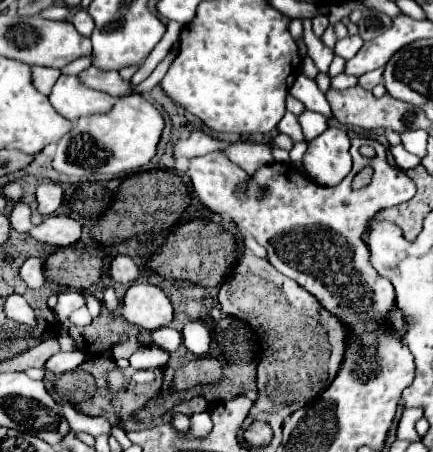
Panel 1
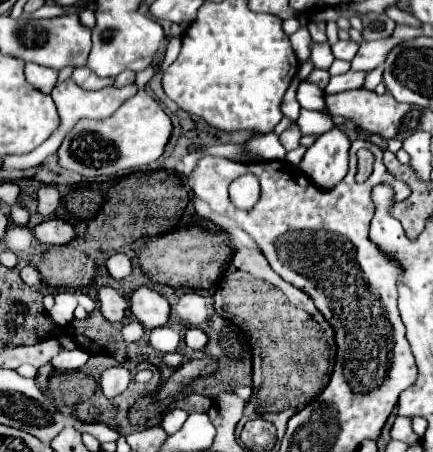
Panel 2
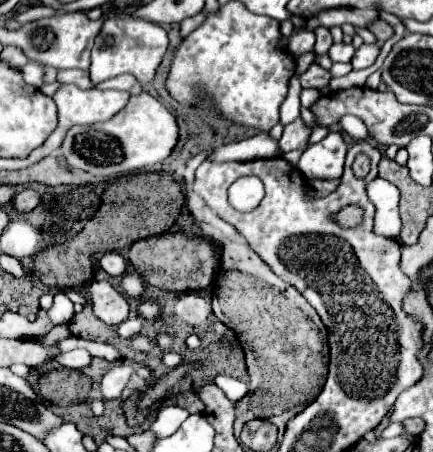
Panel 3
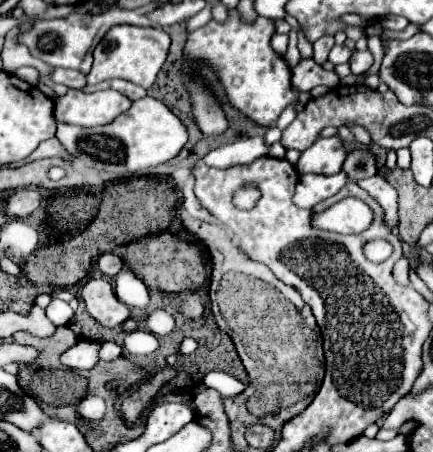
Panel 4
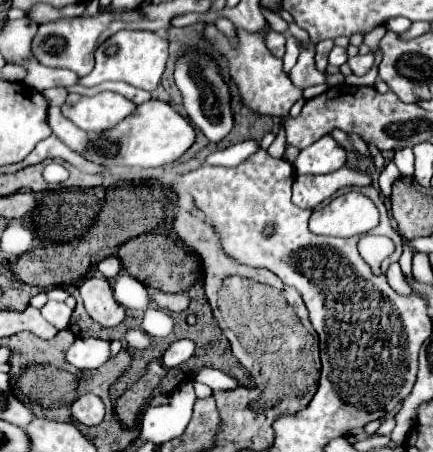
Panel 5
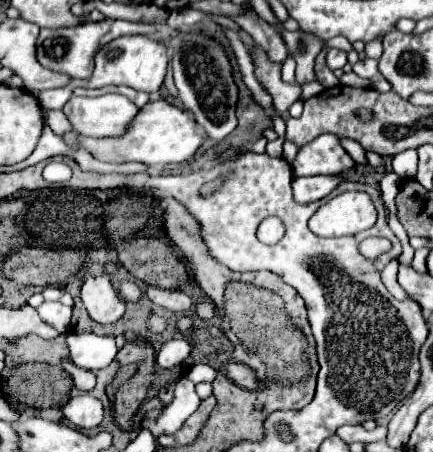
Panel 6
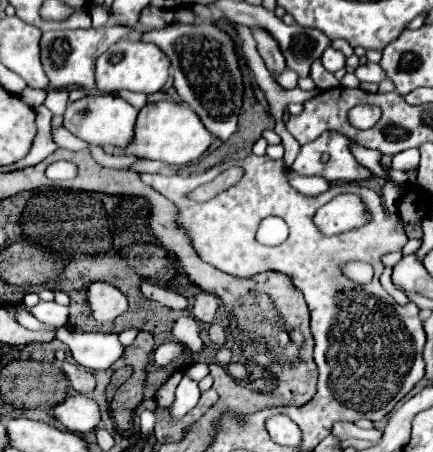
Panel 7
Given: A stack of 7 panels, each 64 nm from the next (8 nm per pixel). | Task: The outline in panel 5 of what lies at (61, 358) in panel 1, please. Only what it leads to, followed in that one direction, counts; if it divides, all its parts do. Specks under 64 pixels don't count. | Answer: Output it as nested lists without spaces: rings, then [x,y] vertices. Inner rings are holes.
[[[76,336],[74,344],[66,352],[68,364],[78,370],[94,370],[110,360],[110,342],[94,336]]]

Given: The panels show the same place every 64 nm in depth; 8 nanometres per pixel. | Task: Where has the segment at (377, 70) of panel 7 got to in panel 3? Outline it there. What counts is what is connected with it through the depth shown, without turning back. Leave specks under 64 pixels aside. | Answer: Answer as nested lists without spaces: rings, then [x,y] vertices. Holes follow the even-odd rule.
[[[362,44],[362,46],[356,50],[354,58],[352,58],[352,68],[354,68],[354,70],[362,70],[362,68],[372,66],[372,64],[376,62],[378,52],[380,52],[380,46],[378,46],[378,44],[376,44],[376,46]]]

